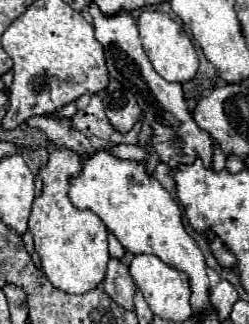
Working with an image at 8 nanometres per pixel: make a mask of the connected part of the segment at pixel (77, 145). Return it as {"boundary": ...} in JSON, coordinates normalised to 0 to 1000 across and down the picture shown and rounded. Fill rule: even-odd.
{"boundary":[[[124,358],[108,370],[116,389],[141,389],[141,395],[165,395],[189,426],[229,451],[261,451],[261,457],[285,457],[293,469],[325,475],[325,481],[357,481],[382,469],[382,457],[357,444],[349,420],[309,407],[285,383],[277,364],[197,364],[197,358]]]}

